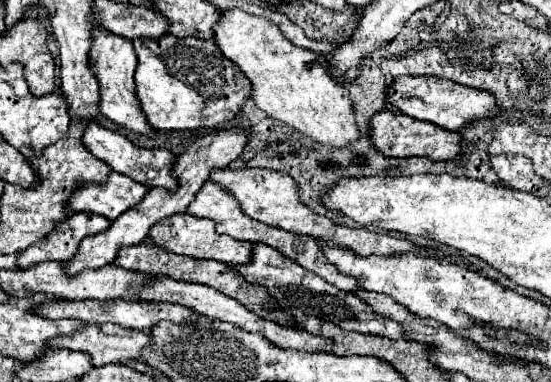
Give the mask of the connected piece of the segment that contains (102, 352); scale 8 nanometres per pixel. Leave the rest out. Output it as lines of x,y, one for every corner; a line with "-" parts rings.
89,324
79,332
65,338
55,338
49,344
53,348
59,346
67,350
83,350
91,354
93,366
103,366
125,360
141,360
141,354
149,342
151,336
139,330
117,324

